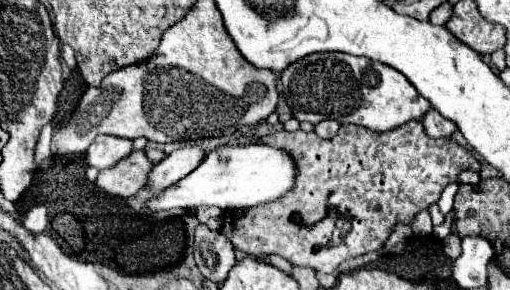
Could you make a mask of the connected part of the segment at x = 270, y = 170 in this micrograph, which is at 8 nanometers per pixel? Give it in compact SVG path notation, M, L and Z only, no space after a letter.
M247 143L233 147L217 147L209 151L205 159L199 163L195 171L191 171L185 179L165 189L161 195L151 197L149 211L159 209L195 209L201 205L211 205L219 209L249 209L263 203L273 203L281 199L287 191L293 189L297 177L295 159L277 147L265 143Z

